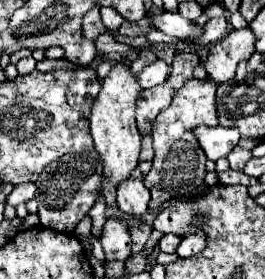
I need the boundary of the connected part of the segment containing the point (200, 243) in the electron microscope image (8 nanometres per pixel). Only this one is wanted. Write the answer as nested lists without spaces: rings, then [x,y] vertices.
[[[201,234],[185,236],[177,248],[177,256],[179,258],[191,258],[191,256],[199,254],[203,248],[205,248],[205,236],[201,236]]]

